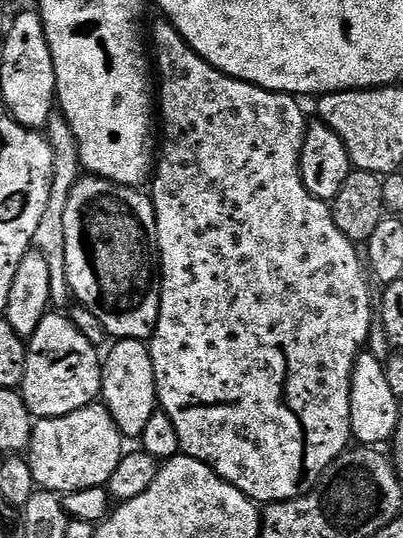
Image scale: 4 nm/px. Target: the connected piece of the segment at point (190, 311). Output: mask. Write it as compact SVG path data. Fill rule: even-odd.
M162 22L149 31L153 67L158 78L159 75L163 78L157 83L157 115L161 120L162 143L149 183L151 204L155 206L163 285L159 320L149 340L155 388L159 394L157 403L169 421L173 421L173 429L177 429L182 454L209 465L226 483L241 489L241 493L255 500L256 504L289 501L312 491L325 469L329 469L332 461L343 454L352 442L349 417L351 374L355 358L364 350L363 342L371 335L371 323L373 327L372 284L360 252L359 255L355 252L358 251L356 244L347 239L341 229L337 229L330 206L324 200L313 197L303 184L299 158L303 152L303 136L307 133L308 120L303 119L300 100L282 91L254 87L243 79L233 79L224 71L218 71L183 40L173 24Z

